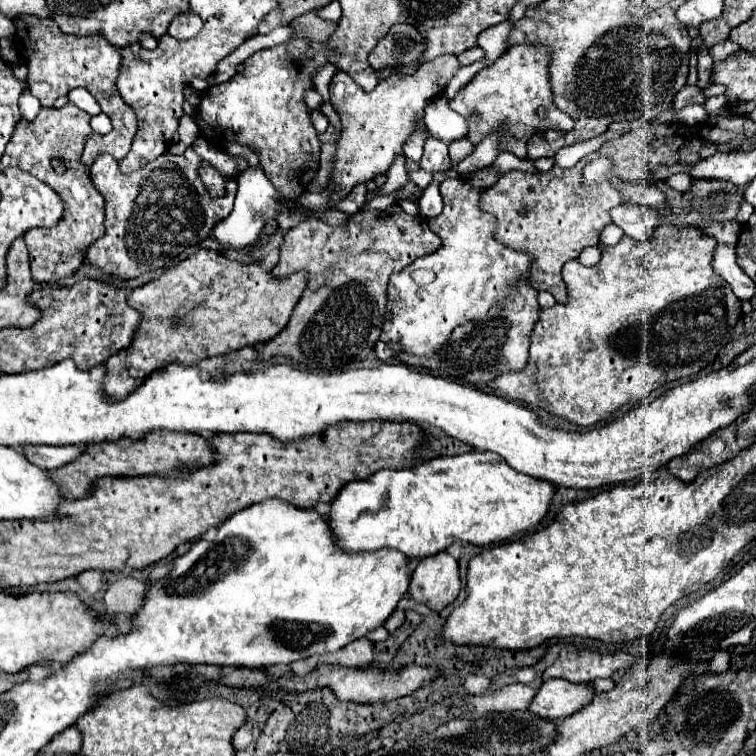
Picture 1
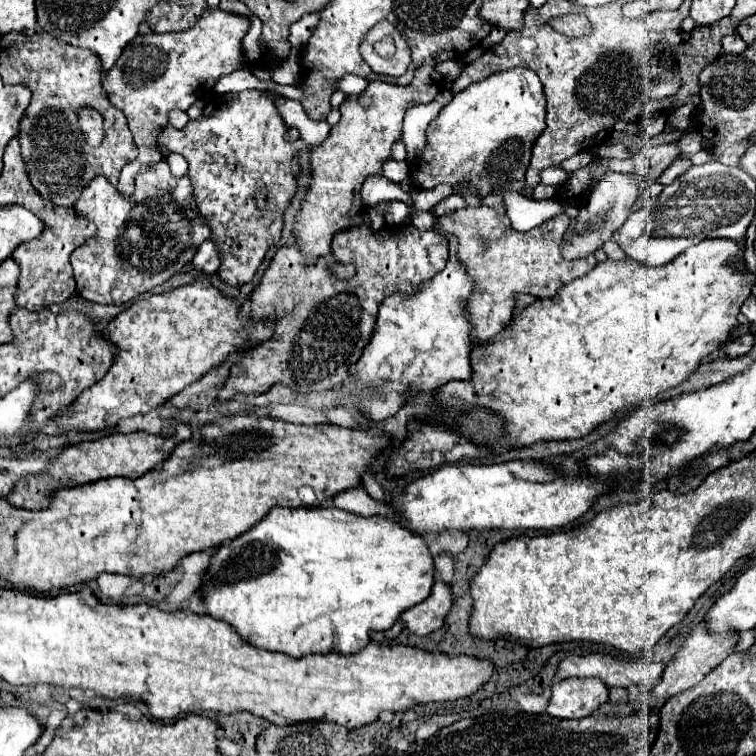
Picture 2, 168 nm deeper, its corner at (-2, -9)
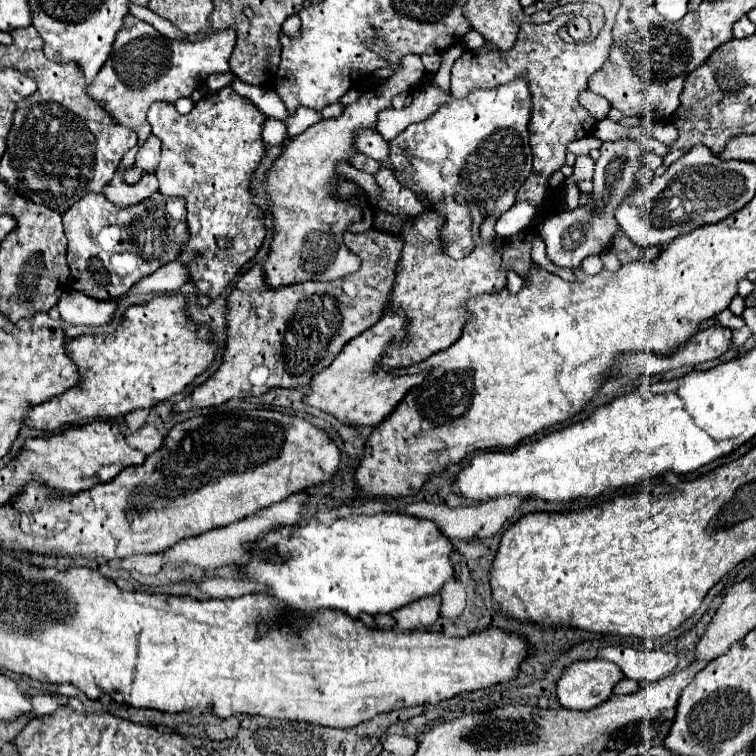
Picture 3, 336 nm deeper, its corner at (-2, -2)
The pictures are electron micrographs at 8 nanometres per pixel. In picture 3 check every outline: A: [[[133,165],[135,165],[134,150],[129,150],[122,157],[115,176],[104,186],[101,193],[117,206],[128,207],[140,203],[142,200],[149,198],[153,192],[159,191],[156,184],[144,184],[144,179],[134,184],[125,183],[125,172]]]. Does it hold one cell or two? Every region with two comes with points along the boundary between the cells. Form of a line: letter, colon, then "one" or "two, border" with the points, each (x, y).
A: one

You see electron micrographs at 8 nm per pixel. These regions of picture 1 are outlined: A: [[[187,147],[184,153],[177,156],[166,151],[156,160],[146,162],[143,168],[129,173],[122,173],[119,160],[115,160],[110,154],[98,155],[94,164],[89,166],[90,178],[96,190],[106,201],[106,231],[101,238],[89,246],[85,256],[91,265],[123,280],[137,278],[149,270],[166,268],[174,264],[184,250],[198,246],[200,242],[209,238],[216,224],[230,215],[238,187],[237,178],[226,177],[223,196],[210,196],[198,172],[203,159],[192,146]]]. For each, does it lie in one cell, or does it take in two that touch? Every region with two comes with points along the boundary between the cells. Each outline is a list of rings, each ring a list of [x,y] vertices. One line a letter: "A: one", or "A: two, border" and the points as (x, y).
A: one

